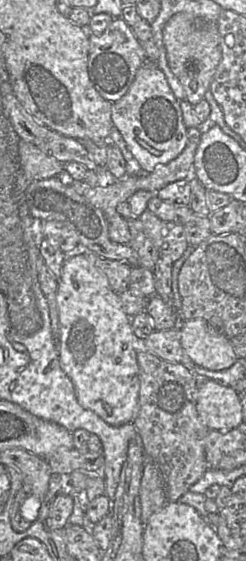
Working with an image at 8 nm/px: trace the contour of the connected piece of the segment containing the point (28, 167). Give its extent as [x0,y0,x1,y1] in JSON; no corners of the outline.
[19,140,64,182]

